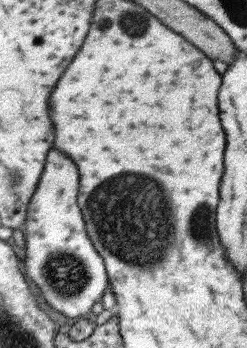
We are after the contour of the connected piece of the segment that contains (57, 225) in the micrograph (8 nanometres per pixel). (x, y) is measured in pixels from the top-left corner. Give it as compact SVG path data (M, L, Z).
M50 150L40 180L25 210L24 274L34 282L42 300L66 318L80 318L101 300L107 287L103 258L92 248L76 198L76 166L58 150Z

